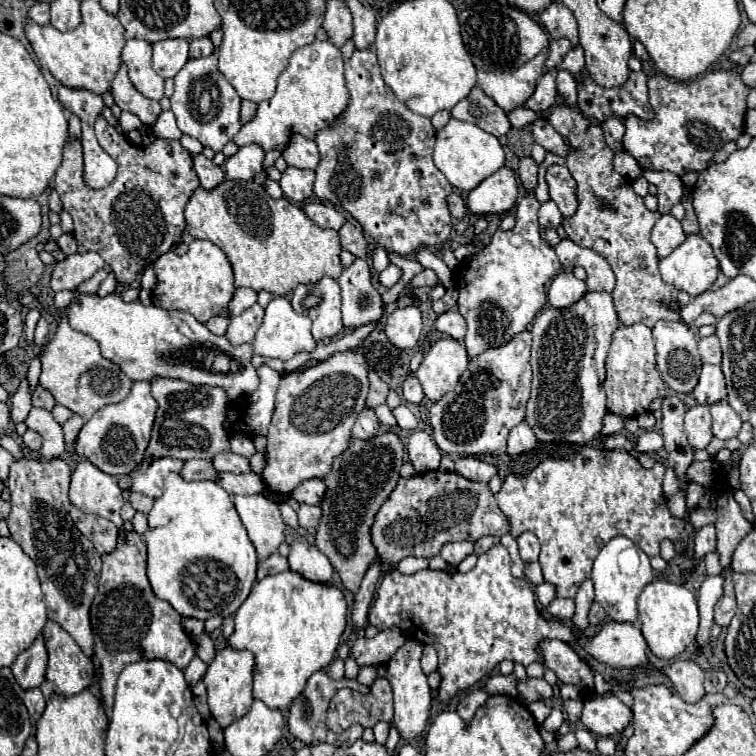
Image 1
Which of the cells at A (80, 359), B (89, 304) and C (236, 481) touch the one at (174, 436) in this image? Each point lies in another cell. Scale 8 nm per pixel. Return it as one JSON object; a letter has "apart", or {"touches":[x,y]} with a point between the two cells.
{"A":"apart","B":{"touches":[196,384]},"C":"apart"}

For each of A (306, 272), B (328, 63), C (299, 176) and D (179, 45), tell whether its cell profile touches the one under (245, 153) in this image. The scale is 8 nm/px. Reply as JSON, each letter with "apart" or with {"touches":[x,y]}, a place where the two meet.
{"A":{"touches":[239,179]},"B":{"touches":[255,143]},"C":"apart","D":"apart"}

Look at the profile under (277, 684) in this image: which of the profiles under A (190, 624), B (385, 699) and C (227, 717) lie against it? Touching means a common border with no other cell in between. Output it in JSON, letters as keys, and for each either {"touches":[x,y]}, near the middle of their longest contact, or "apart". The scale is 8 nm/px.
{"A":"apart","B":"apart","C":{"touches":[253,666]}}

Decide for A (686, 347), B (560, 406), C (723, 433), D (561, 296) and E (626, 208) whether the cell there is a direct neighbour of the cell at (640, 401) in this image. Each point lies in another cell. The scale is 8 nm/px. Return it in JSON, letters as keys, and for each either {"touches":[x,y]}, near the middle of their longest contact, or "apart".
{"A":{"touches":[655,361]},"B":{"touches":[605,368]},"C":"apart","D":"apart","E":{"touches":[635,323]}}

